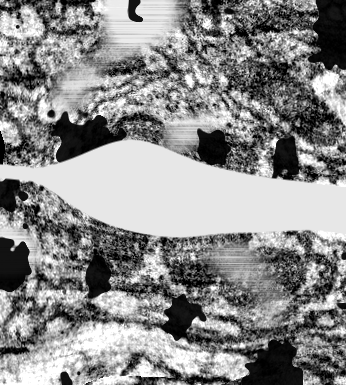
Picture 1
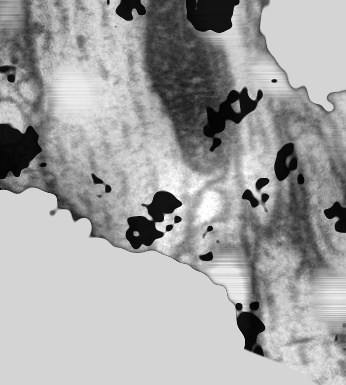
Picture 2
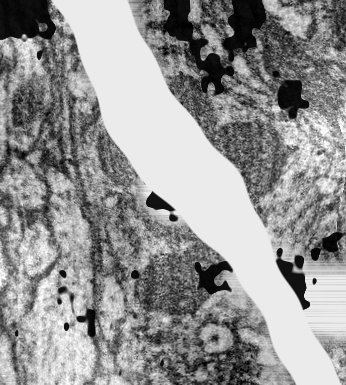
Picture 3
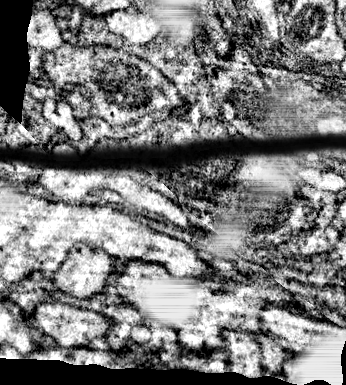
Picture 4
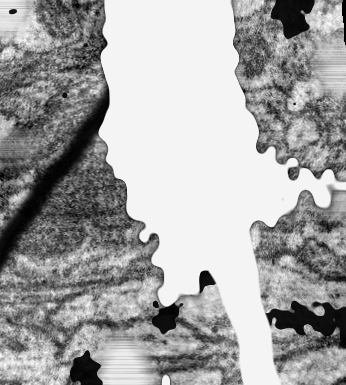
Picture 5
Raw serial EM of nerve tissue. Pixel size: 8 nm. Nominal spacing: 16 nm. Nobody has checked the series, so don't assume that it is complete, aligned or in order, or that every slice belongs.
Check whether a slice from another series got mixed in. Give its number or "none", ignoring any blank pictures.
2

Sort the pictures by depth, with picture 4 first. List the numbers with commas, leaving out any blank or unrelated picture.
4, 1, 5, 3

